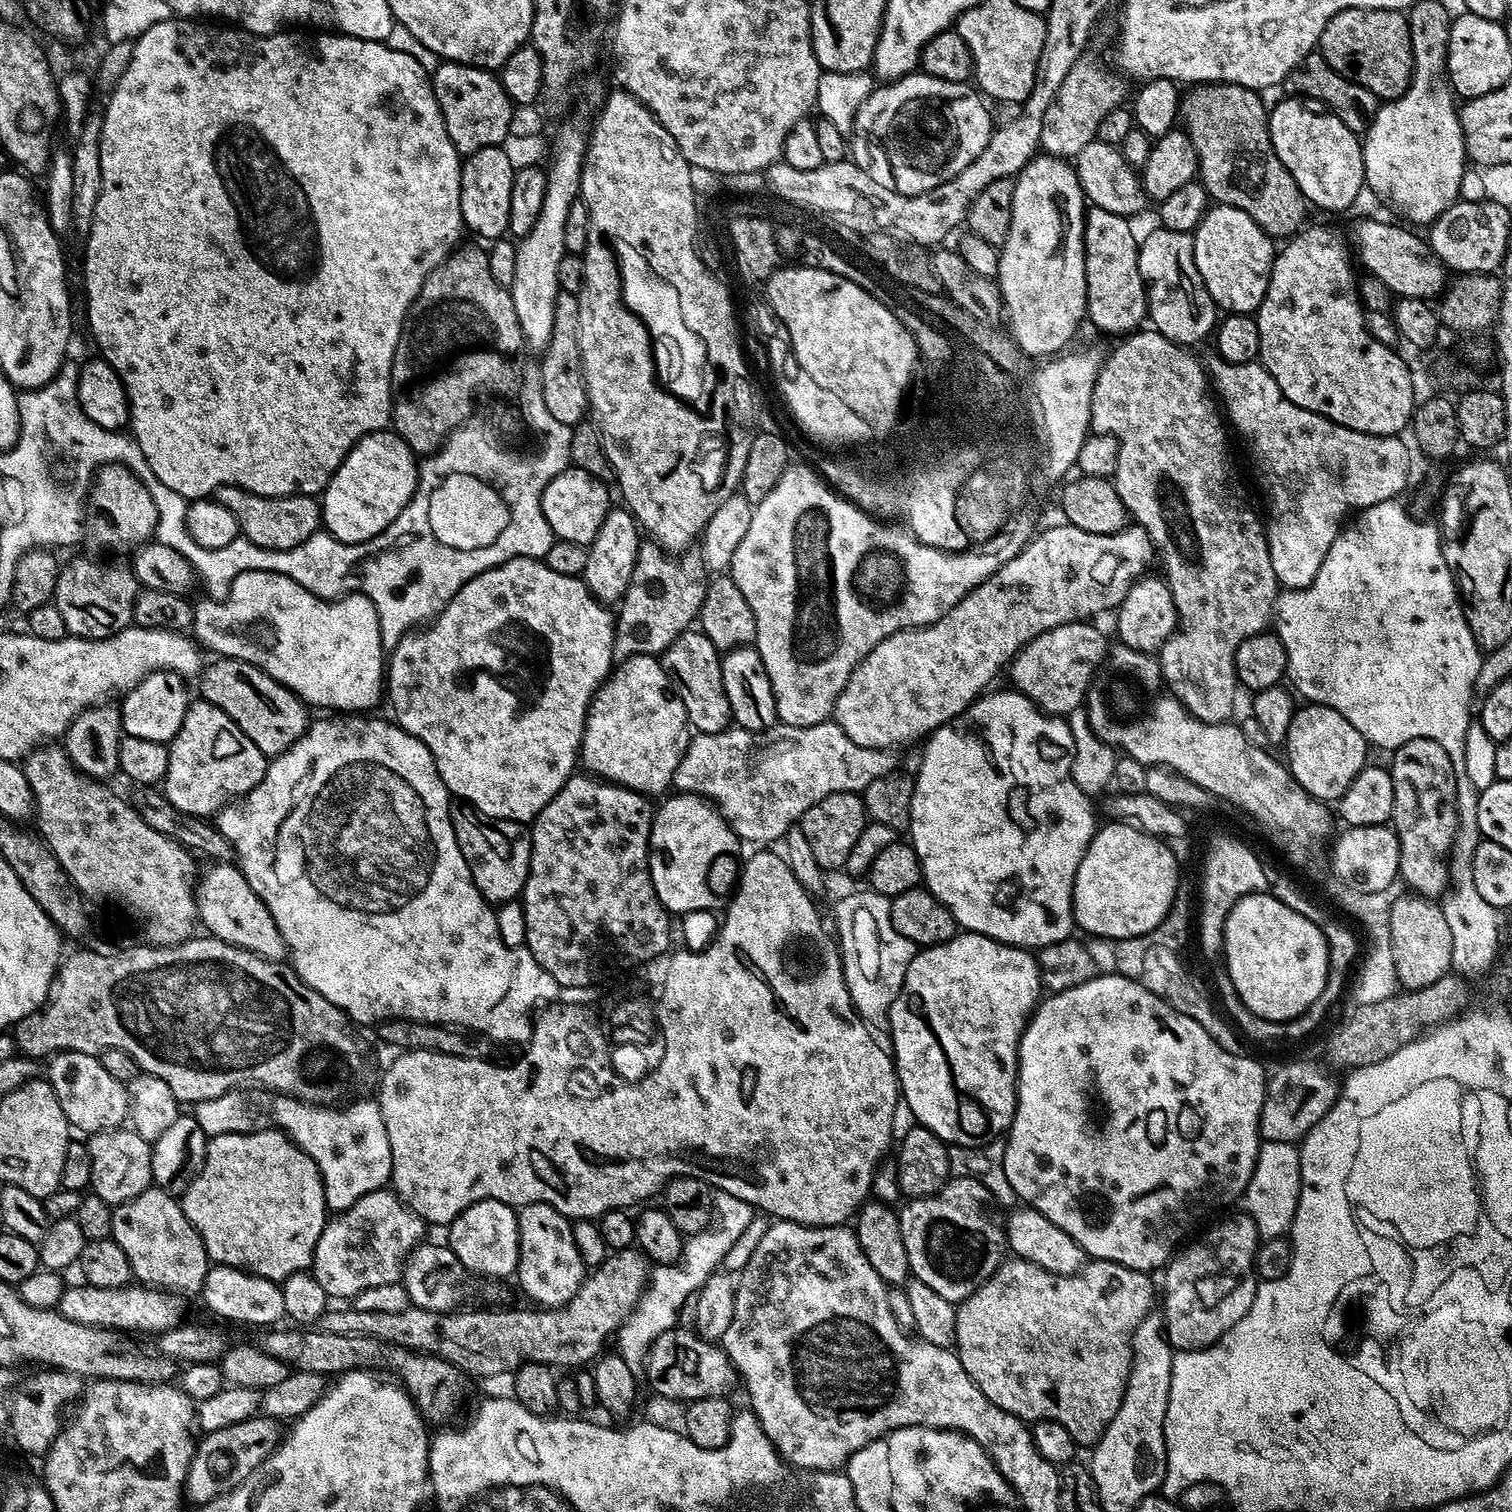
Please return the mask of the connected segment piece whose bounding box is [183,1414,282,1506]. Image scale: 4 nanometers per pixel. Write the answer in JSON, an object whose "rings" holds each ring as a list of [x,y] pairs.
{"rings":[[[257,1414],[246,1422],[238,1422],[234,1426],[226,1426],[222,1430],[207,1433],[197,1443],[196,1452],[188,1467],[188,1477],[183,1482],[187,1503],[193,1506],[208,1504],[223,1492],[237,1488],[266,1458],[276,1450],[282,1439],[281,1421],[272,1416]]]}

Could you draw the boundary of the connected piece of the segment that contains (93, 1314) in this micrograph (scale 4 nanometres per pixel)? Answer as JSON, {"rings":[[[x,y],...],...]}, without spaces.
{"rings":[[[77,1282],[73,1288],[72,1285],[65,1287],[58,1311],[70,1322],[78,1322],[82,1326],[115,1328],[127,1330],[129,1333],[131,1333],[130,1331],[140,1331],[159,1334],[171,1328],[180,1327],[185,1319],[184,1300],[183,1295],[165,1292],[163,1288],[149,1288],[147,1286],[103,1288],[102,1286],[90,1286],[83,1282]]]}

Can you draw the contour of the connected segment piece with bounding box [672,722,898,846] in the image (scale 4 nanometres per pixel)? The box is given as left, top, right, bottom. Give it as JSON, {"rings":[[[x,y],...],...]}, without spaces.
{"rings":[[[835,722],[805,728],[777,723],[776,727],[767,728],[765,732],[747,732],[745,728],[729,726],[723,732],[693,735],[688,741],[686,754],[682,754],[682,762],[678,762],[678,770],[672,775],[672,782],[676,792],[692,792],[712,801],[741,841],[756,844],[752,846],[772,846],[775,840],[776,843],[783,841],[806,810],[822,802],[822,798],[843,792],[863,793],[874,778],[897,771],[898,764],[892,756],[895,755],[883,748],[867,748],[858,746],[858,742],[850,742]]]}

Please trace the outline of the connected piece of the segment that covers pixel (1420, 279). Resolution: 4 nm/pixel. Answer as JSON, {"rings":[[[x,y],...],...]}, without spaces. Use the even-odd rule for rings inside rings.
{"rings":[[[1364,220],[1357,226],[1355,255],[1358,257],[1359,267],[1361,264],[1367,275],[1386,282],[1388,289],[1397,297],[1413,296],[1419,300],[1439,297],[1446,287],[1444,265],[1433,256],[1423,235],[1415,236],[1411,227],[1396,224]]]}

